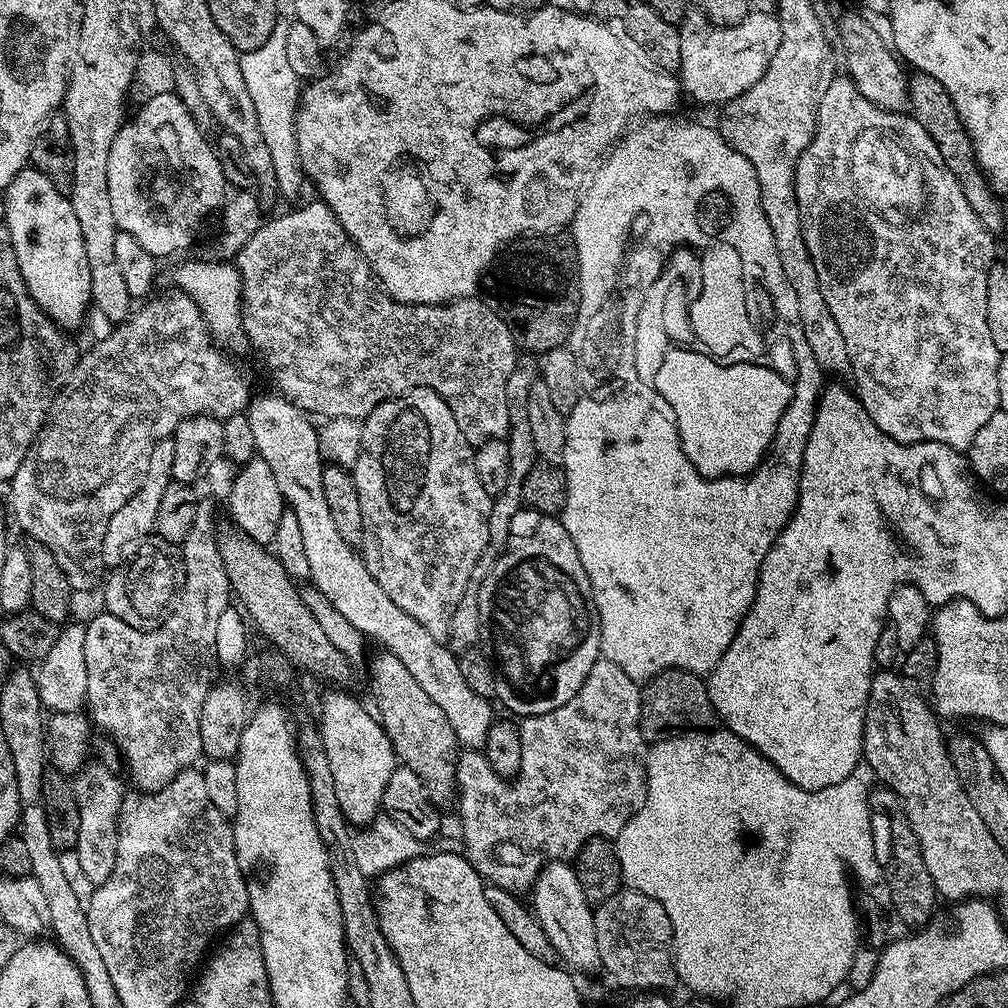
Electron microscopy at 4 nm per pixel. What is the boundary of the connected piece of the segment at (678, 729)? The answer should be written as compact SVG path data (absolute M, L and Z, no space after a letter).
M667 668L643 685L640 694L640 729L645 741L655 742L677 734L708 730L717 720L705 677L701 673Z

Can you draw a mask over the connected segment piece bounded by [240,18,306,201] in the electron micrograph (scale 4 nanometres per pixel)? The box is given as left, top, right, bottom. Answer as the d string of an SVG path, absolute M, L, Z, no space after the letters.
M277 19L274 30L258 50L250 50L240 57L242 78L246 78L246 90L250 90L250 98L254 102L254 110L258 113L258 126L262 126L262 138L266 138L266 146L270 146L270 159L274 161L274 178L276 190L281 197L299 201L304 192L306 177L300 161L300 147L296 141L296 113L300 106L302 81L294 74L286 55L286 34L289 21Z

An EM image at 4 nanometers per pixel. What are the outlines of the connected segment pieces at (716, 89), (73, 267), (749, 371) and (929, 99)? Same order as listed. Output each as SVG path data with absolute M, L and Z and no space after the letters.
M692 10L679 21L681 38L681 64L678 79L685 97L697 100L700 104L723 106L729 100L738 98L770 66L774 50L780 45L780 21L770 13L749 11L738 26L718 28L711 24L706 13Z
M25 166L3 189L6 202L3 219L8 223L7 239L14 246L22 278L30 298L62 330L72 330L84 320L92 304L90 262L86 262L86 245L82 242L82 226L74 215L74 206L37 168Z
M673 352L668 356L660 370L659 384L657 395L667 398L676 408L680 432L684 432L684 448L688 448L688 456L696 460L696 468L701 472L744 472L744 468L752 468L756 456L760 456L760 448L768 444L768 436L774 436L776 416L782 416L784 405L792 397L787 375L771 376L762 368L752 367L716 368L716 364L708 364L708 360L700 360L700 356L691 356L689 352Z
M928 72L911 73L908 81L908 102L910 114L930 134L934 146L938 146L938 154L942 154L942 162L946 162L946 170L958 178L958 186L962 186L962 195L970 202L970 210L978 214L982 226L993 234L999 234L1004 228L1004 208L1000 205L1001 197L988 184L984 171L974 154L974 146L970 142L970 134L966 134L966 126L962 126L962 118L958 118L958 110L954 110L954 102L950 94L946 94L946 86L938 82Z

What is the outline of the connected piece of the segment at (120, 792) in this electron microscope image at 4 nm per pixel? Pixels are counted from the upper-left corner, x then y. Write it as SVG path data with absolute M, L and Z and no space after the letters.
M85 763L75 773L72 789L78 798L78 842L74 849L76 864L92 886L106 882L114 874L120 833L120 809L126 799L124 784L104 764Z

